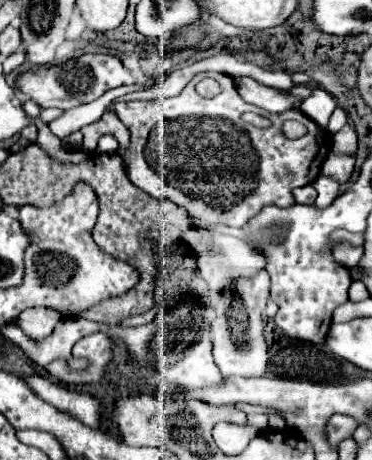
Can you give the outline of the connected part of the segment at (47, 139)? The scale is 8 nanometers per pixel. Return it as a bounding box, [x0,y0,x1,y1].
[37,123,87,163]

